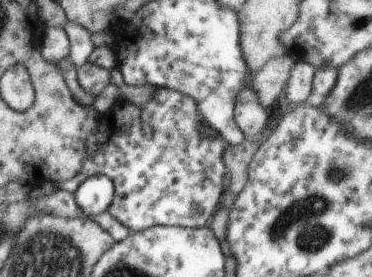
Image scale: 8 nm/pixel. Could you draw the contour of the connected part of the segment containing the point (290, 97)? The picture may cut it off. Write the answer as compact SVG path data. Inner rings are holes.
M294 61L290 77L285 86L282 100L285 103L300 104L312 93L312 84L316 67L305 61Z

